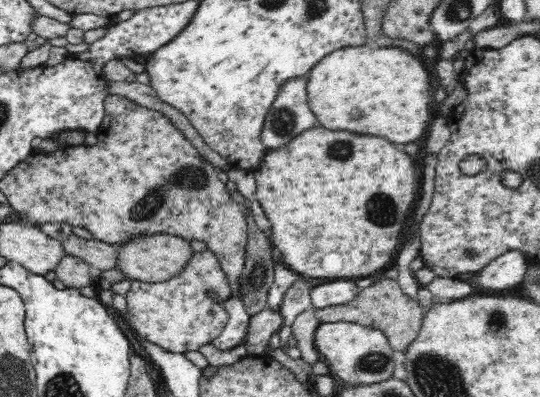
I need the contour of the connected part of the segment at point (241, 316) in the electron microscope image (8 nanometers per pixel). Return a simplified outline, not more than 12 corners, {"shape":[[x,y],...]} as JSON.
{"shape":[[216,290],[206,295],[227,310],[229,319],[214,339],[220,350],[242,345],[251,314],[242,299],[224,300]]}

